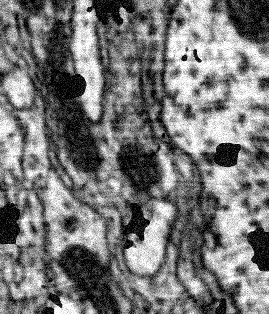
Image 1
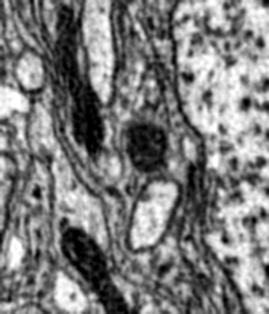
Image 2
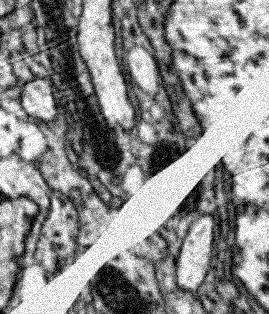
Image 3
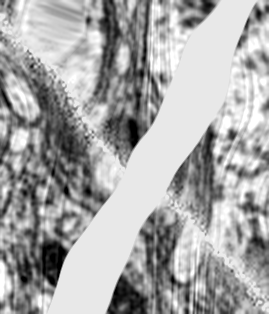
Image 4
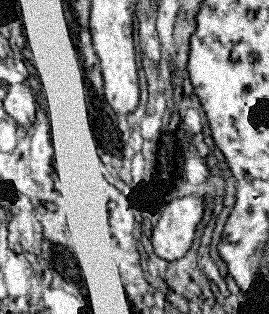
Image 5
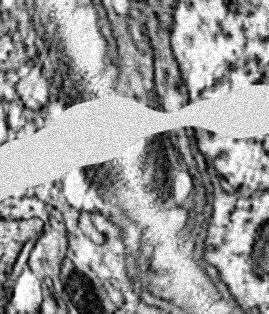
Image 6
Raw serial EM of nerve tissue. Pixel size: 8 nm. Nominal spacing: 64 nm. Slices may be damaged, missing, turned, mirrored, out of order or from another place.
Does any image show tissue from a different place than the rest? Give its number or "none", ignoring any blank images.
none

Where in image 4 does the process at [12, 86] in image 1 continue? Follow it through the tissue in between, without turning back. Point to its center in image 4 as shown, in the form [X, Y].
[24, 101]

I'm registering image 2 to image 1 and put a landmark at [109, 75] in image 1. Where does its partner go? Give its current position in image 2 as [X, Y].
[120, 57]

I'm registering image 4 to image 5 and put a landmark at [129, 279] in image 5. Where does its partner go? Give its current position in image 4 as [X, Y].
[152, 311]

